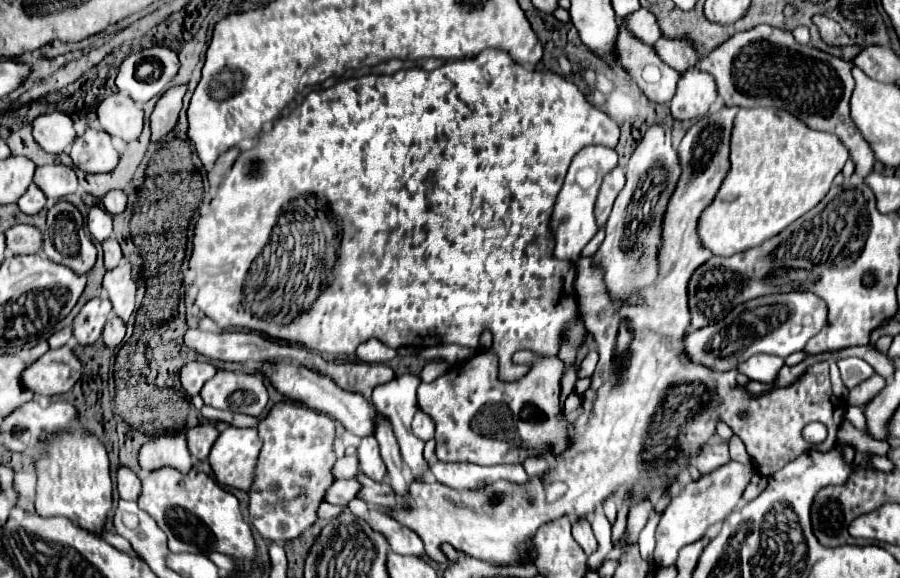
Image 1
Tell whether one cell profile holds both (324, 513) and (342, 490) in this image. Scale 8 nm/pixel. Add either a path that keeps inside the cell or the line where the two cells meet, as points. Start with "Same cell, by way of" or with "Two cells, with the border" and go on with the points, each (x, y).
Two cells, with the border (326, 500), (332, 504), (347, 506)

